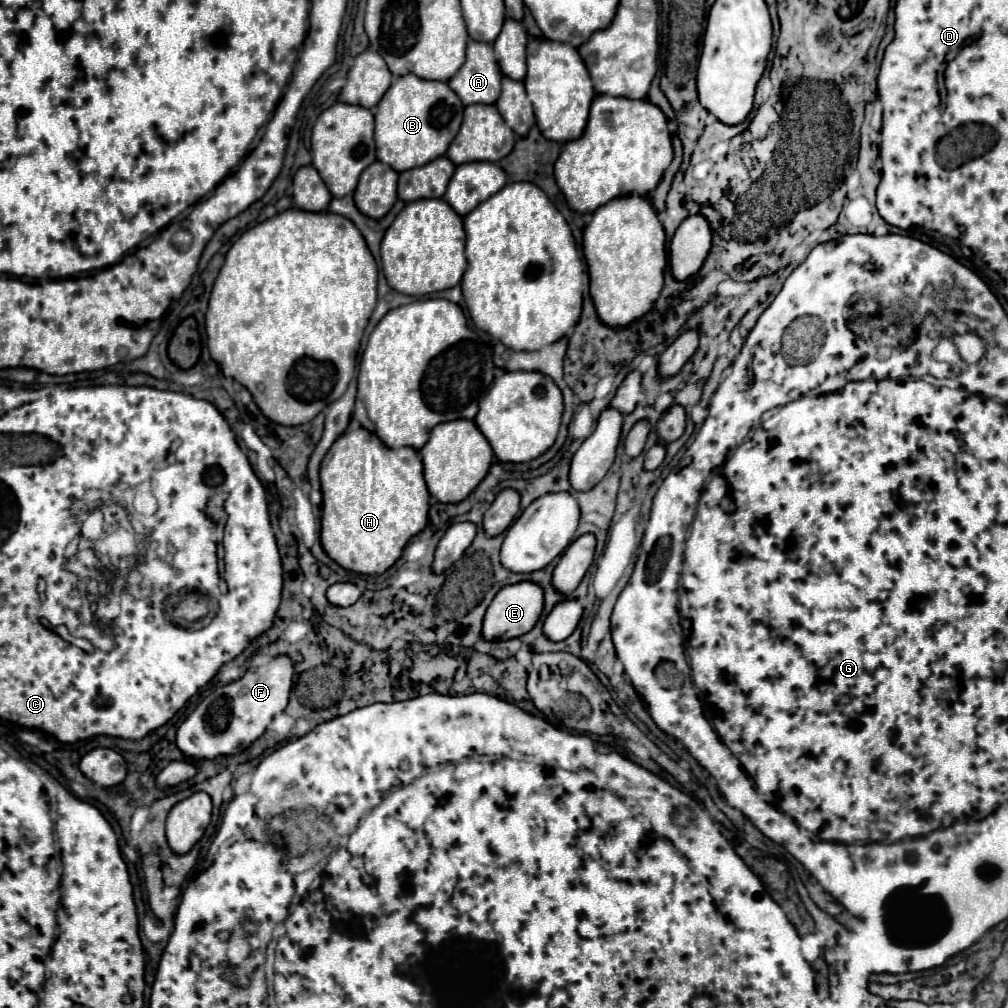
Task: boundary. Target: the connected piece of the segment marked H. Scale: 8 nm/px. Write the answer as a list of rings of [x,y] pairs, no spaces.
[[[366,428],[348,430],[338,436],[320,466],[322,486],[322,546],[342,568],[358,574],[382,574],[402,554],[406,542],[428,524],[428,488],[422,476],[422,460],[410,446],[388,448]]]

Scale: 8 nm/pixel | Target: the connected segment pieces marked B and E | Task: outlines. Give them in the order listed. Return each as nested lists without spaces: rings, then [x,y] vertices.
[[[404,74],[392,82],[376,106],[376,156],[396,172],[428,164],[436,156],[446,154],[452,136],[456,136],[462,120],[464,104],[446,82],[424,80],[416,74]]]
[[[522,580],[518,584],[504,586],[488,606],[488,612],[484,616],[484,628],[482,634],[486,640],[510,640],[516,636],[522,636],[534,628],[544,608],[544,590],[536,582]]]

